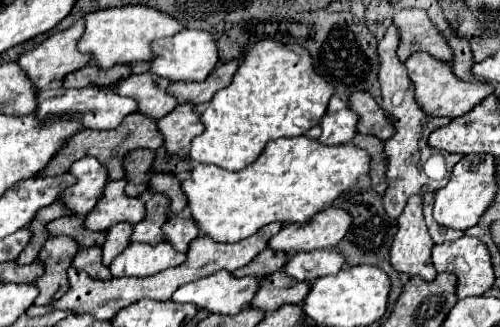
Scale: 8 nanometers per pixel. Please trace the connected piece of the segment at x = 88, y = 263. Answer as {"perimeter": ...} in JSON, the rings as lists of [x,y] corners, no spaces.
{"perimeter":[[[93,246],[93,248],[81,248],[73,260],[73,266],[79,270],[85,270],[87,274],[91,274],[93,278],[99,280],[109,280],[113,274],[107,266],[103,266],[101,262],[101,248]]]}

